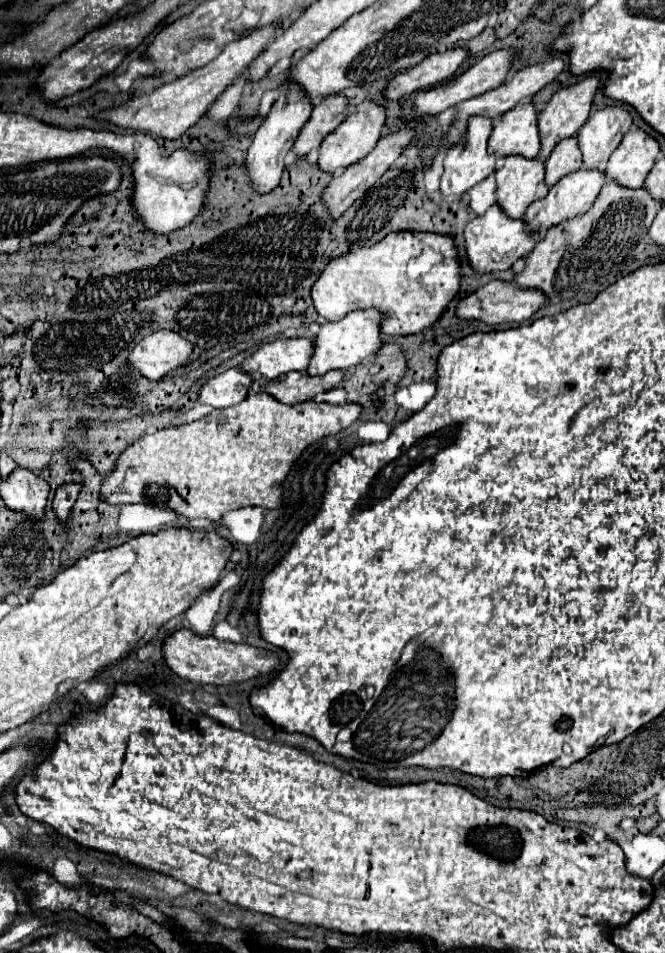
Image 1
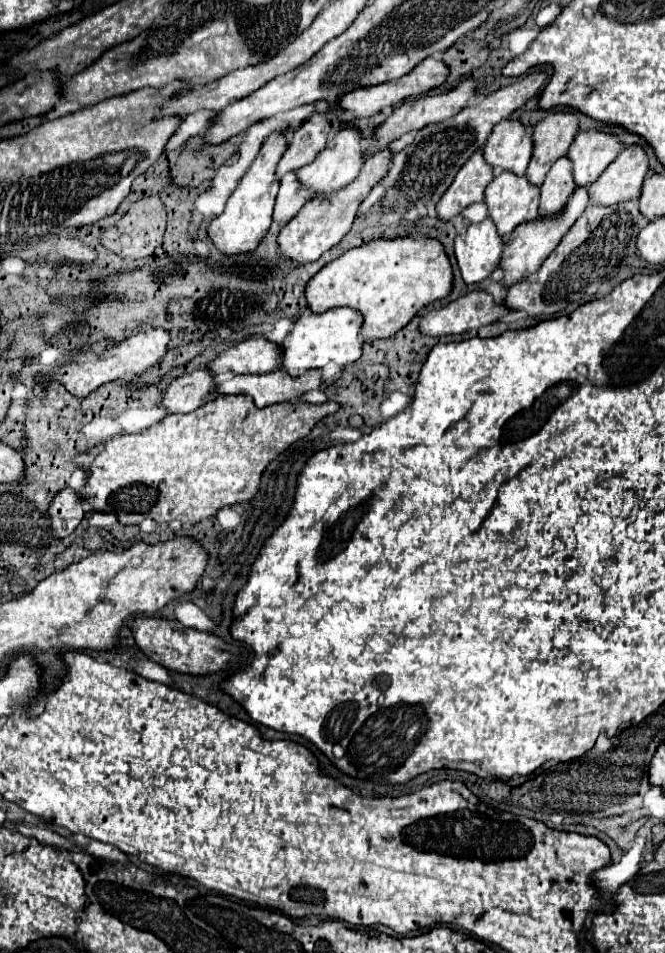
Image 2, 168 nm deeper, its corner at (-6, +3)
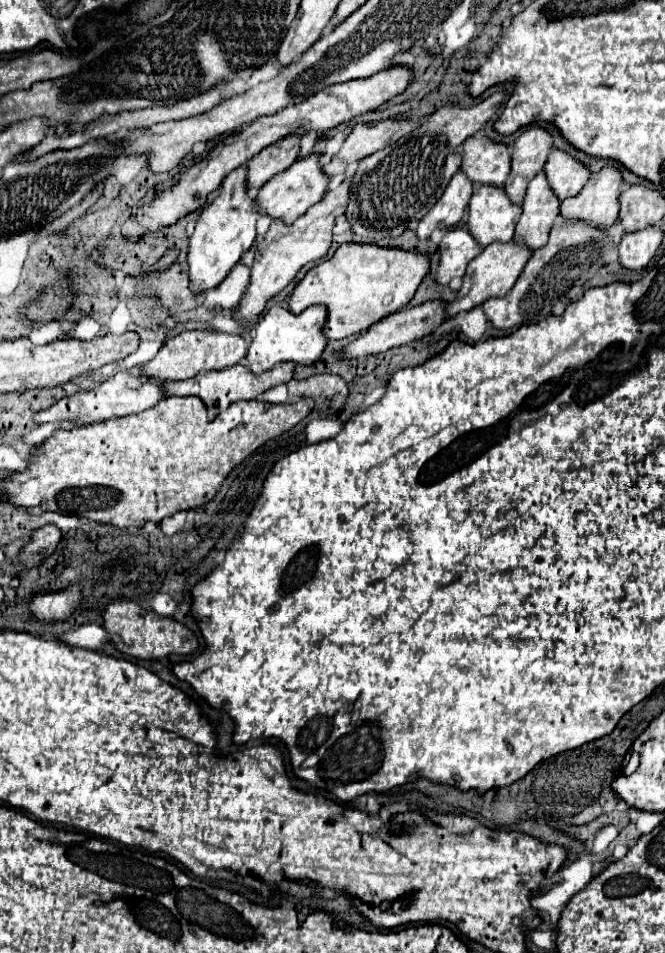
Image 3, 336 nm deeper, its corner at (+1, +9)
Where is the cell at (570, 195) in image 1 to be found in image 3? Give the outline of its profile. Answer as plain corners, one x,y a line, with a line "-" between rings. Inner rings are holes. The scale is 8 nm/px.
496,241
496,243
490,243
488,247
484,247
482,253
476,259
472,259
472,263
468,265
464,285
458,291
458,297
448,305
448,317
456,317
460,311
466,311
466,309
480,305
488,297
506,295
512,289
512,285
516,283
516,279
520,277
530,255
532,255
530,247
526,247
522,241
508,241
508,243

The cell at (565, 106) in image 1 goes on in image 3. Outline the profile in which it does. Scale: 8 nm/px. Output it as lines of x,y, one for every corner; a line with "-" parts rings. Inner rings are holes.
534,125
516,139
512,151
512,171
504,183
504,189
512,201
524,201
528,183
544,169
550,151
552,133
544,127

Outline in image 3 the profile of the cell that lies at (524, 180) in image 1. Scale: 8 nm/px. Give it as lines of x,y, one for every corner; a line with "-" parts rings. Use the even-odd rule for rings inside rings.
478,187
468,207
468,229
476,235
476,241
482,247
494,241
510,241
514,237
514,227
522,215
522,207
510,201
504,187

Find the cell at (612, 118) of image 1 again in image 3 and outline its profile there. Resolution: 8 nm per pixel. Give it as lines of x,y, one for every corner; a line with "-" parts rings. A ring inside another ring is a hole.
554,149
548,155
548,163
544,171
548,175
550,187
556,191
560,199
578,195
578,191
590,179
590,169
562,149

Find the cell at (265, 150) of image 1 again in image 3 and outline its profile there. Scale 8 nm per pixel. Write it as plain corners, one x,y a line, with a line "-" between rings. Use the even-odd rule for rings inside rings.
248,165
234,169
224,181
220,195
200,211
188,247
190,281
194,291
210,289
222,283
230,269
240,261
240,255
250,249
256,239
256,223
262,217
258,201
248,195

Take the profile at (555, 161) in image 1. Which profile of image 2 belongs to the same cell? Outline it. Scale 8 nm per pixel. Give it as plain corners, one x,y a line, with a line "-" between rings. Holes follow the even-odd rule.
561,157
553,163
553,169
545,175
545,183
541,185
541,199
539,199
539,219
555,217
563,213
563,205
575,191
571,161

